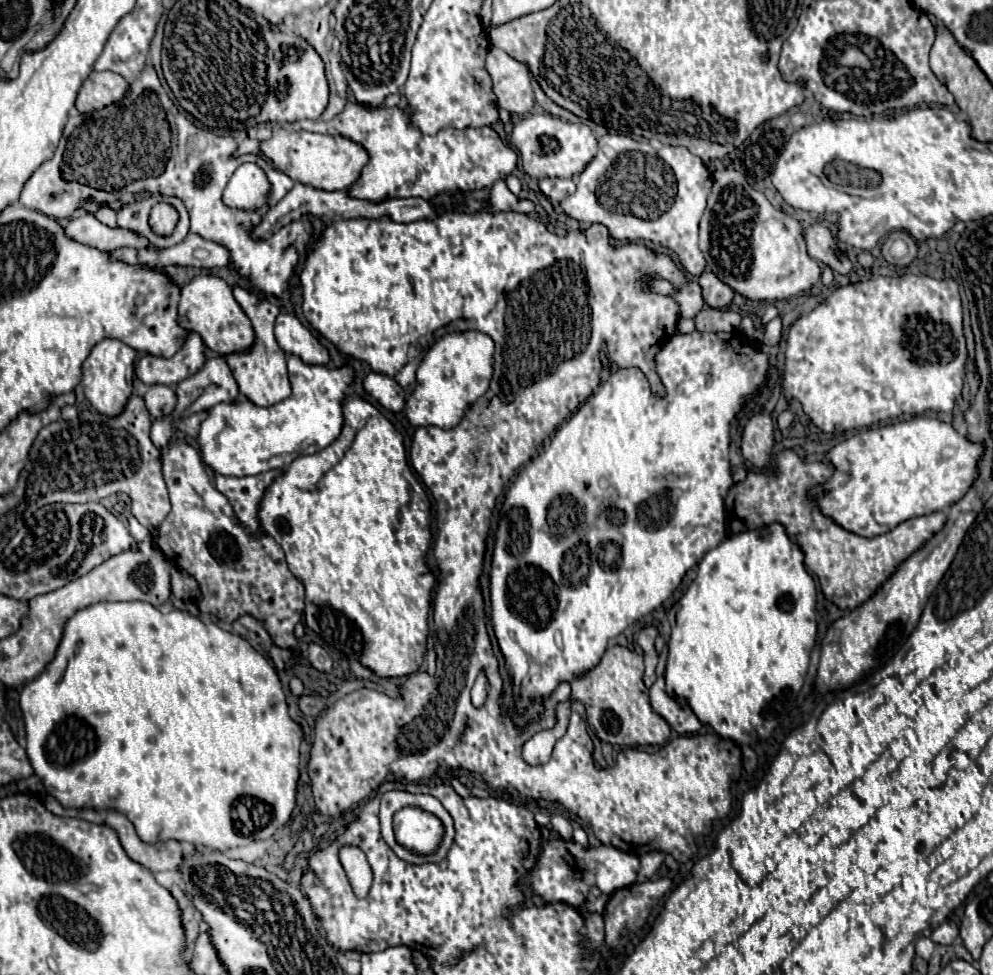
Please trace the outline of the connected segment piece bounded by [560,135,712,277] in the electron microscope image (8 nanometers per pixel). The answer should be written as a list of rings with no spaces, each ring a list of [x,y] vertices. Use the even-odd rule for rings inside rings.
[[[604,135],[598,139],[598,153],[578,175],[578,189],[560,203],[568,217],[608,227],[610,237],[622,243],[650,239],[676,253],[680,265],[698,277],[706,261],[698,249],[700,217],[712,187],[712,173],[686,147],[664,145],[660,151],[624,135]]]

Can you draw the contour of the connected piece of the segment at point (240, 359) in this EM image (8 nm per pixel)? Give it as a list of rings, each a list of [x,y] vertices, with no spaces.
[[[234,287],[234,297],[240,303],[242,311],[248,315],[248,319],[252,321],[256,339],[248,351],[230,353],[226,357],[226,363],[230,365],[232,375],[244,397],[248,397],[258,407],[274,405],[274,403],[290,397],[290,383],[288,383],[288,373],[286,373],[286,353],[280,349],[280,345],[274,337],[274,321],[280,311],[274,303],[262,301],[258,295],[254,295],[248,289],[242,289],[242,287]]]

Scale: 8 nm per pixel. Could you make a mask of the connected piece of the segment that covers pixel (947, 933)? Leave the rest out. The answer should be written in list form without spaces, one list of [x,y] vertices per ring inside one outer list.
[[[944,921],[942,925],[938,925],[930,935],[930,939],[938,945],[950,945],[956,937],[958,937],[958,927],[950,921]]]

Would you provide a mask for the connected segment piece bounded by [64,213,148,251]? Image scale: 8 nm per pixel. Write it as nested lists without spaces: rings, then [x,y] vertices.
[[[90,213],[64,223],[64,233],[70,239],[88,247],[96,247],[100,251],[112,251],[118,247],[148,247],[148,241],[140,235],[134,235],[132,231],[122,231],[118,227],[110,229]]]

